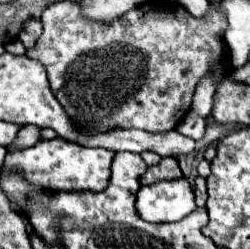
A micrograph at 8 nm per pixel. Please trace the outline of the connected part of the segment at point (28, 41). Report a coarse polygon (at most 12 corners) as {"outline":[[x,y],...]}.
{"outline":[[27,20],[19,34],[25,48],[33,48],[41,36],[41,22]]}

